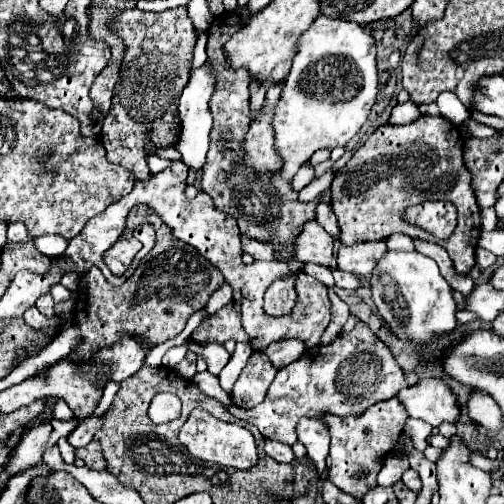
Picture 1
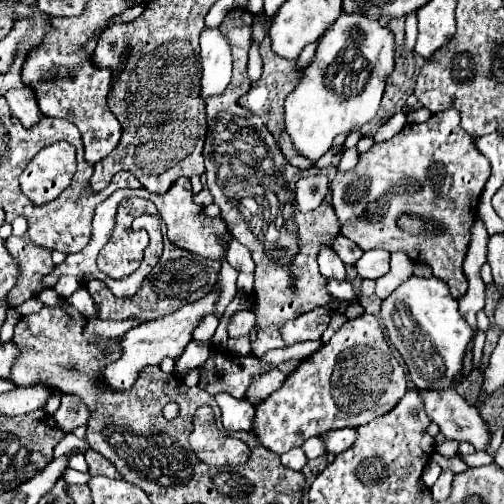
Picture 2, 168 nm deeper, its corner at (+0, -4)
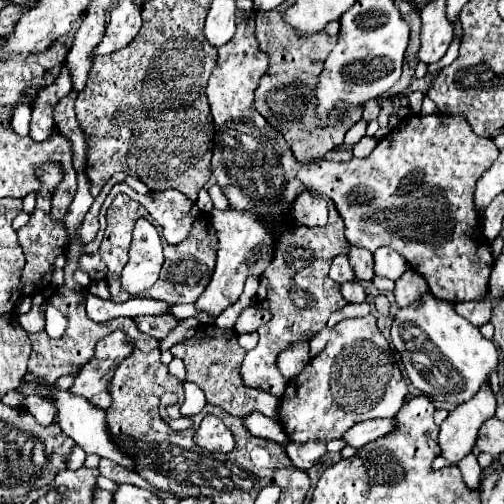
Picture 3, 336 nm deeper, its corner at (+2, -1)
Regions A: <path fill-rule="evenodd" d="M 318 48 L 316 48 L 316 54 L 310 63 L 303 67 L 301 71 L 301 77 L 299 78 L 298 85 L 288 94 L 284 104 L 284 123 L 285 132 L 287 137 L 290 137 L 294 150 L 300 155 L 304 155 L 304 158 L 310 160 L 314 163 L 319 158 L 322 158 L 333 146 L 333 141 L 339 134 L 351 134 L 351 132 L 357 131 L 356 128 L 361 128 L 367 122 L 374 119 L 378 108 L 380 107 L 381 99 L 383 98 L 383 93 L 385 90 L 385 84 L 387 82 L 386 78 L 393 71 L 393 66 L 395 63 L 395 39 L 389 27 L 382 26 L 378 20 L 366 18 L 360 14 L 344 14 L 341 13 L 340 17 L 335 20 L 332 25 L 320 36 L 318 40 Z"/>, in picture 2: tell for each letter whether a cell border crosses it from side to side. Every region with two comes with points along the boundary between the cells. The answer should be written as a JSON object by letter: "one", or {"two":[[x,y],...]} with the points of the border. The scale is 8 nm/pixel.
{"A":"one"}

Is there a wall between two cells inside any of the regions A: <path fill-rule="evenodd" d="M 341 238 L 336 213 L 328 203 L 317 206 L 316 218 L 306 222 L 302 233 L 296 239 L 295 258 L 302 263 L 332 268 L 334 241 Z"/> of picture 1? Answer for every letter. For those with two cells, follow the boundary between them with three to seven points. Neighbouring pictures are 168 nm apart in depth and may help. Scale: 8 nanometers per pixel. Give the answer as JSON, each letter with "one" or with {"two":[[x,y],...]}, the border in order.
{"A":{"two":[[315,218],[317,223],[334,240]]}}

